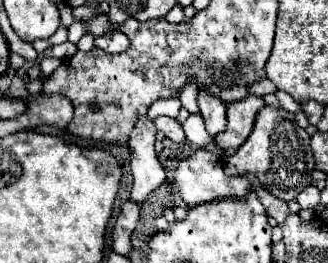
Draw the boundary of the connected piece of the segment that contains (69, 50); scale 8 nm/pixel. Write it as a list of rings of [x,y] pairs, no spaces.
[[[64,42],[64,44],[56,44],[52,46],[52,56],[58,58],[58,60],[68,60],[76,54],[76,44],[74,42]]]

